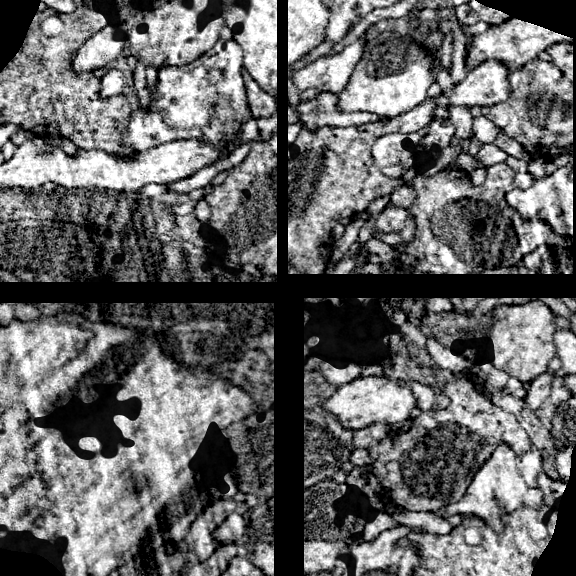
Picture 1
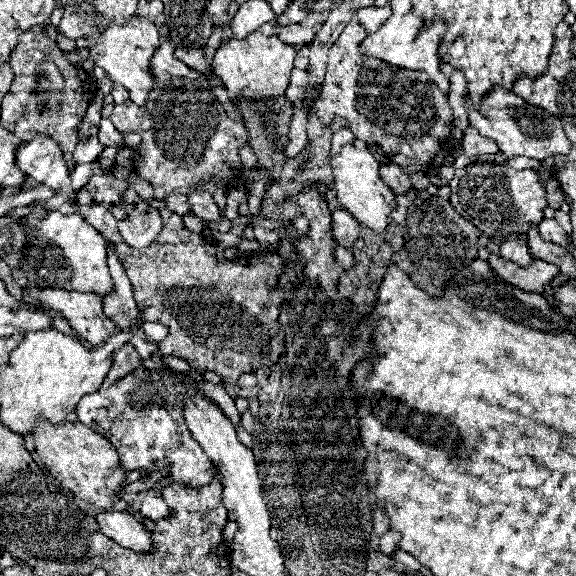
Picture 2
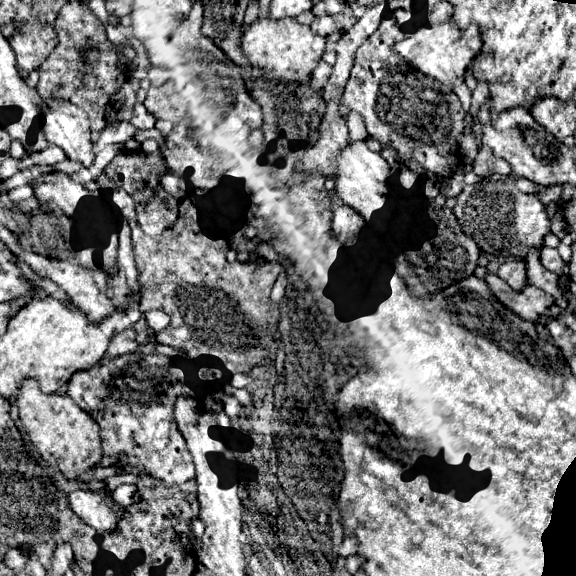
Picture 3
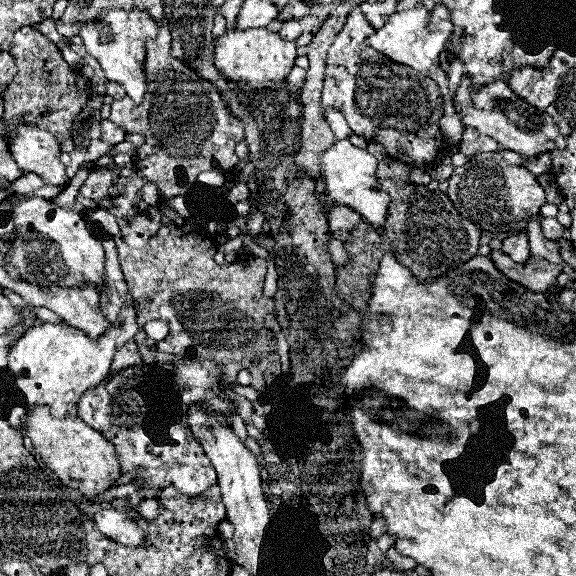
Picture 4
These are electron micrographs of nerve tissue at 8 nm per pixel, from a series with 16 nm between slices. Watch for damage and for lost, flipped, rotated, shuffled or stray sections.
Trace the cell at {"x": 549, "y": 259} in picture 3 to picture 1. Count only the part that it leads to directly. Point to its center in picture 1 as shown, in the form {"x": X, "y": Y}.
{"x": 238, "y": 568}

